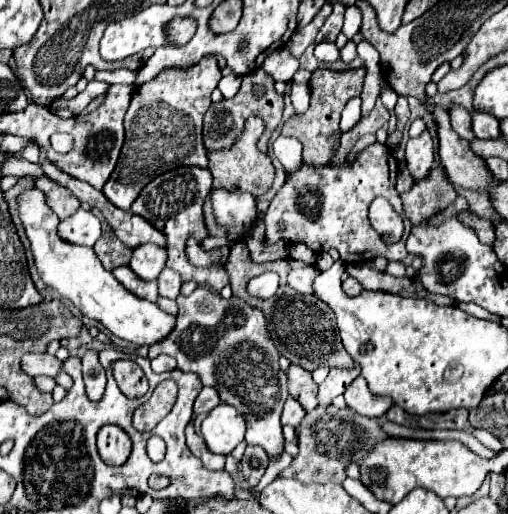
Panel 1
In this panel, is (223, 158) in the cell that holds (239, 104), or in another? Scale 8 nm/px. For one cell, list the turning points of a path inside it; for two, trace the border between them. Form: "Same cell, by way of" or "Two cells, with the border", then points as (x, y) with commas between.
Two cells, with the border (207, 150), (225, 149), (233, 145), (235, 138), (242, 134), (245, 120), (248, 117), (259, 115), (264, 120)

